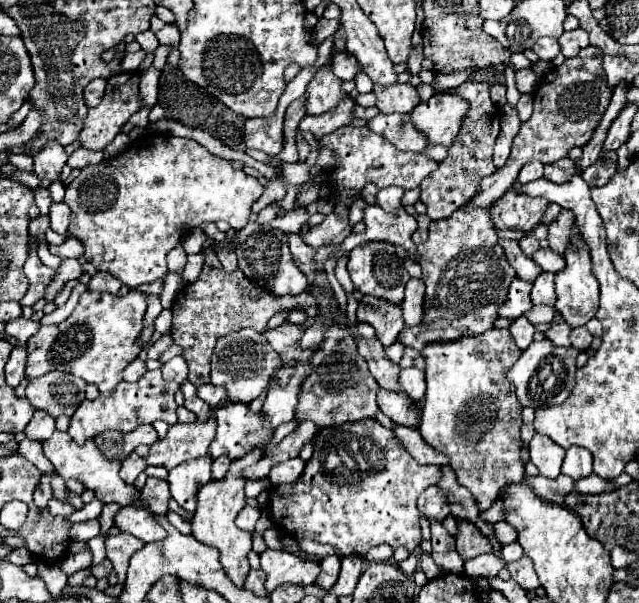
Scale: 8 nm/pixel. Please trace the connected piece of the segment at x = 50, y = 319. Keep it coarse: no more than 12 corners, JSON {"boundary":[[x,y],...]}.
{"boundary":[[78,283],[66,304],[45,314],[41,325],[56,325],[75,309],[87,285]]}

